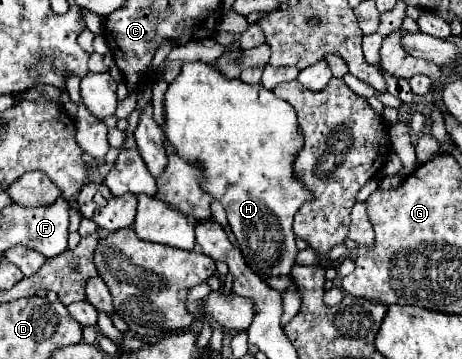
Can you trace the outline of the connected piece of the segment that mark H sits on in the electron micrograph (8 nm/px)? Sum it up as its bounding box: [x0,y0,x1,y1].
[163,62,313,278]

